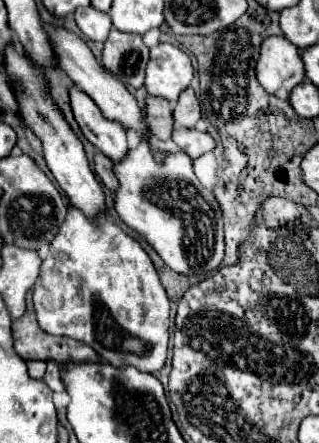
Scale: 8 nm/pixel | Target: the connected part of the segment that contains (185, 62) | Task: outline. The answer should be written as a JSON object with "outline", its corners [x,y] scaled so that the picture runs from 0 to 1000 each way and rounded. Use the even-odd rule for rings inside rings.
{"outline":[[[498,97],[473,106],[473,133],[461,142],[455,201],[480,219],[511,219],[549,233],[561,210],[592,196],[605,178],[605,147],[580,115],[536,97]]]}

